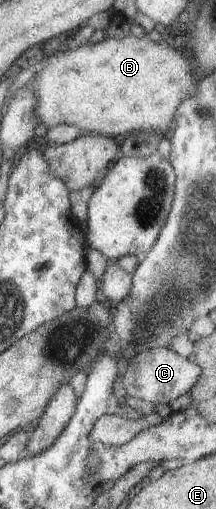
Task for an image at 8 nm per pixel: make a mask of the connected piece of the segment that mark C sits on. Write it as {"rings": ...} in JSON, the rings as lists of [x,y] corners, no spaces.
{"rings":[[[151,348],[140,352],[129,359],[123,373],[123,390],[126,395],[133,396],[149,404],[167,404],[178,396],[185,394],[199,378],[200,368],[188,358],[181,358],[170,348]]]}

